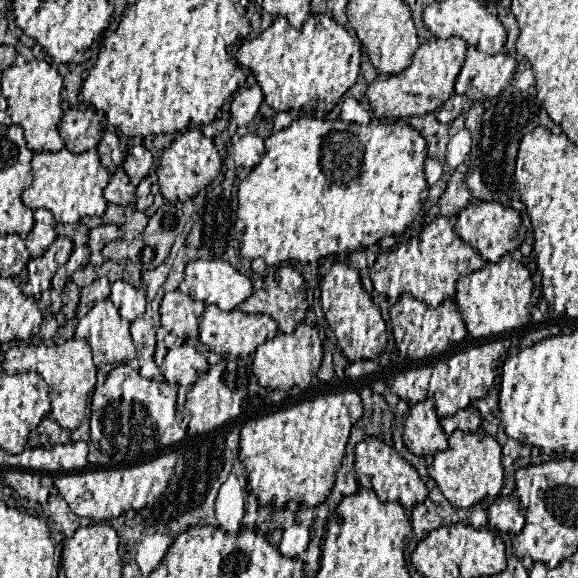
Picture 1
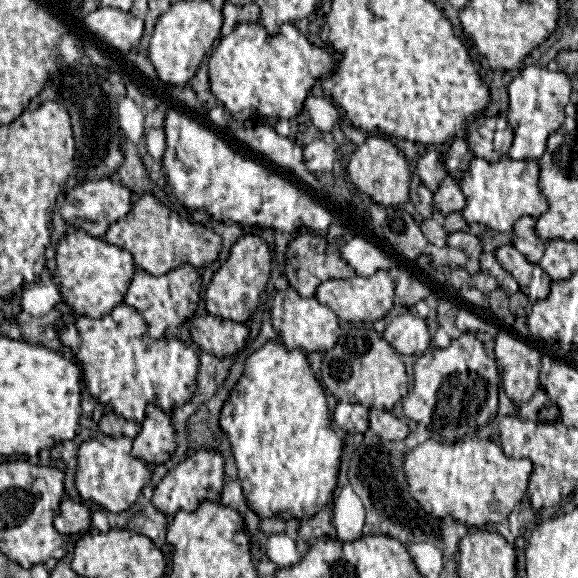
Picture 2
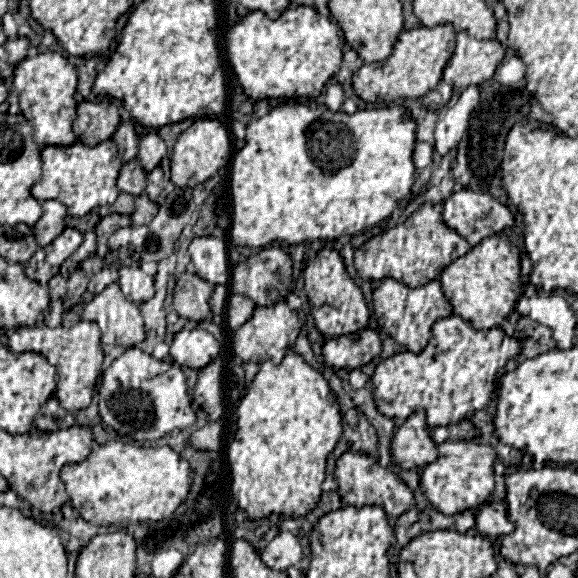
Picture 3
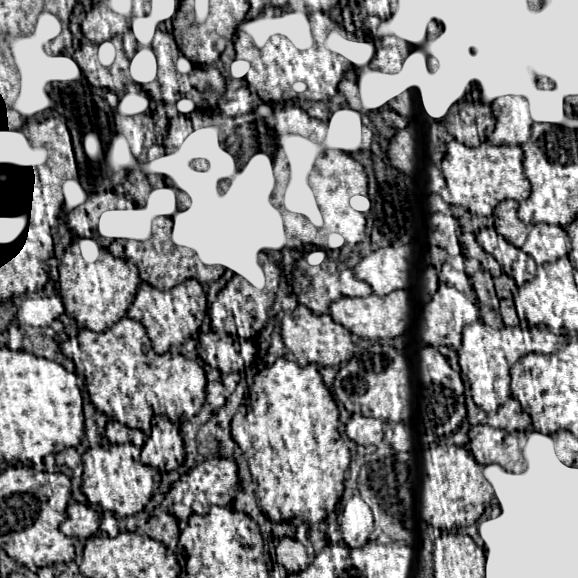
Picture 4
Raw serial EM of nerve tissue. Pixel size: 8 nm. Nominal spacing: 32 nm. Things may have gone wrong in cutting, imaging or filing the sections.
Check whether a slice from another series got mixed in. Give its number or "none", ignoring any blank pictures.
none

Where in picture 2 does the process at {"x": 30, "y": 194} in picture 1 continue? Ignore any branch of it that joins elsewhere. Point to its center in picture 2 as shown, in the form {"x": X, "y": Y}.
{"x": 499, "y": 194}

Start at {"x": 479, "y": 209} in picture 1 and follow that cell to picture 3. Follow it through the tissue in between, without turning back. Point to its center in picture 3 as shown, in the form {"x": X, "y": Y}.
{"x": 473, "y": 215}

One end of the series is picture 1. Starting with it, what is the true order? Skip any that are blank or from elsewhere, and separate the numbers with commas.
1, 2, 4, 3

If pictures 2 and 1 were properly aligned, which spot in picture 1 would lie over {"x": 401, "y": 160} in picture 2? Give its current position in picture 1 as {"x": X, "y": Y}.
{"x": 167, "y": 152}

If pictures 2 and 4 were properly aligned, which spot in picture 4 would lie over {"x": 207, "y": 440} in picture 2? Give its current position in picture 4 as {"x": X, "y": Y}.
{"x": 218, "y": 450}

